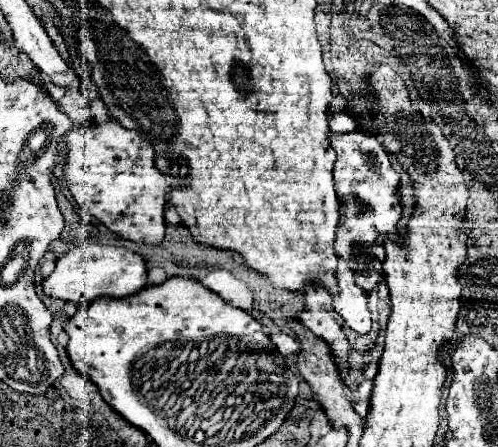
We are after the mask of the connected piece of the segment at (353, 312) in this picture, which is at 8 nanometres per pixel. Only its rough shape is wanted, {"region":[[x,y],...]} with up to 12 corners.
{"region":[[340,259],[333,309],[365,335],[371,329],[367,295]]}

